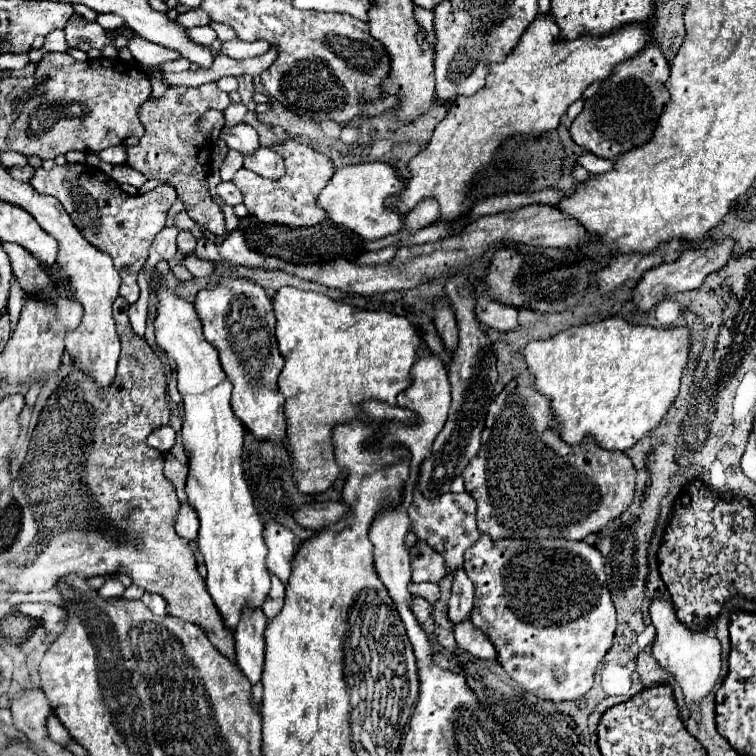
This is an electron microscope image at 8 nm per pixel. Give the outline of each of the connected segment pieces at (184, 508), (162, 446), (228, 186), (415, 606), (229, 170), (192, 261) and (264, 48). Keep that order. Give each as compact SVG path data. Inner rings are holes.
M182 504L180 506L178 518L176 518L176 532L188 544L196 544L196 536L198 536L198 516L196 516L196 512L188 504Z
M162 426L162 428L152 430L152 434L148 436L148 444L156 448L158 452L166 454L174 446L174 438L176 438L176 432L170 426Z
M220 182L220 184L216 186L216 192L218 192L218 196L220 196L226 204L230 204L230 206L236 206L236 204L242 202L242 194L240 194L240 190L234 186L234 182Z
M414 598L414 602L412 602L412 612L416 614L416 618L420 622L424 622L424 620L430 618L430 608L432 608L432 604L426 602L424 598Z
M230 150L228 156L226 156L226 160L224 160L224 164L222 164L222 168L220 168L220 178L222 180L232 180L234 172L240 170L240 168L242 168L242 156L240 156L240 152Z
M188 254L188 256L182 258L182 266L188 268L188 270L190 270L194 276L198 276L198 278L204 278L204 276L208 276L208 274L214 270L214 266L212 266L210 262L200 260L200 258L192 256L192 254Z
M228 40L222 44L222 54L234 58L234 60L244 60L244 58L254 58L262 56L270 50L270 44L266 40L256 40L256 42L242 42L242 40Z

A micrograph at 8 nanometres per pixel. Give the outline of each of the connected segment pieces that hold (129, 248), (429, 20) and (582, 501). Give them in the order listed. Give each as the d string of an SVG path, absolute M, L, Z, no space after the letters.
M64 164L64 166L54 166L52 170L36 168L34 176L30 178L30 184L36 192L58 198L64 210L70 214L78 232L92 246L112 256L114 268L122 278L120 296L126 298L128 304L134 304L140 296L136 276L144 266L144 260L148 258L148 250L154 236L166 226L166 216L176 200L176 190L164 184L144 196L128 196L110 176L106 180L106 174L100 168L88 164Z
M415 5L415 18L420 23L419 25L424 29L426 34L435 35L434 32L434 14L432 11L423 9Z
M524 372L522 376L514 378L510 384L504 386L504 390L492 400L490 408L488 408L488 416L486 416L486 424L484 424L484 432L482 432L482 448L478 452L476 458L472 458L468 462L468 466L462 472L464 476L464 484L466 490L472 494L472 498L478 502L478 528L480 532L488 534L492 540L498 538L566 538L566 540L584 540L588 534L598 532L600 528L604 528L604 524L612 522L616 516L620 516L620 512L628 510L634 498L634 480L636 480L636 470L632 460L624 454L624 452L604 452L600 446L594 446L592 440L588 440L588 444L564 444L564 440L560 440L560 432L556 432L556 420L552 420L552 400L548 400L544 394L536 392L536 388L532 388L532 376L528 376L528 372Z

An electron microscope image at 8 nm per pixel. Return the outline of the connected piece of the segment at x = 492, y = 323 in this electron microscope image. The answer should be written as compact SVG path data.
M480 296L476 302L476 316L484 326L494 328L498 332L512 332L518 328L518 320L516 320L518 310L516 308L496 304L494 300L488 300L484 296Z

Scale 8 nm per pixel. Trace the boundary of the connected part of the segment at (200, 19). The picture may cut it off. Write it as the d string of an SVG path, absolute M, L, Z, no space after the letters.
M190 10L186 14L178 16L178 22L186 28L194 28L194 26L208 26L210 24L210 16L204 10Z

